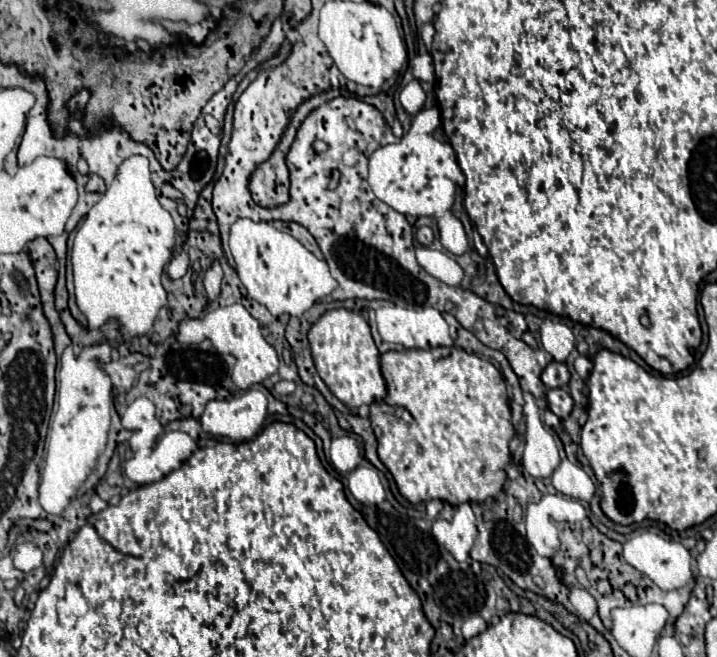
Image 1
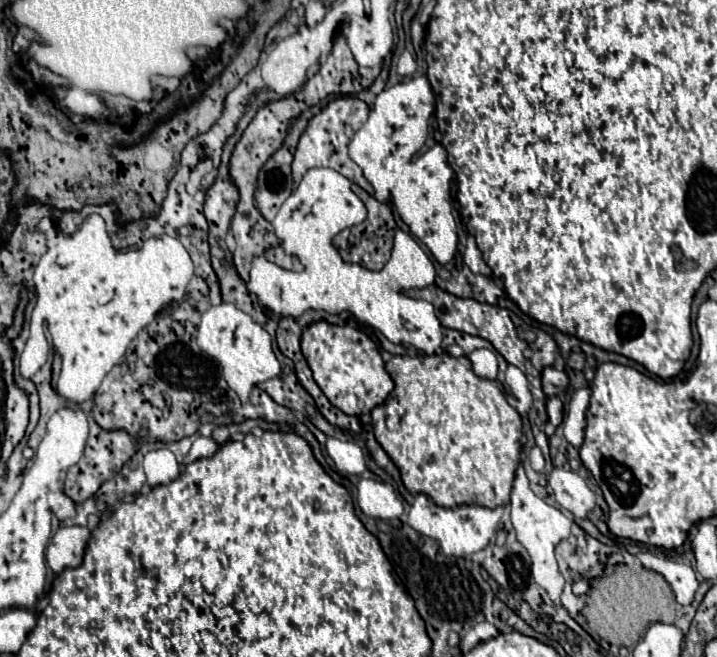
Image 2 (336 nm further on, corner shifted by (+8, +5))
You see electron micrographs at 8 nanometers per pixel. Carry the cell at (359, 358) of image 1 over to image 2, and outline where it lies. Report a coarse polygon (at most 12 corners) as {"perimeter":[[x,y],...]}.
{"perimeter":[[311,323],[303,355],[331,405],[363,415],[393,391],[379,347]]}

